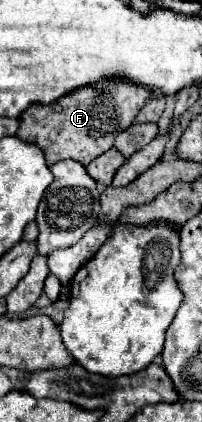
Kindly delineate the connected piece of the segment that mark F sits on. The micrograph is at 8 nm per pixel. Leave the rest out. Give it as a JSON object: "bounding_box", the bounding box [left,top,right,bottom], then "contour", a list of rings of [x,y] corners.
{"bounding_box":[16,78,152,166],"contour":[[[106,78],[92,86],[82,86],[74,92],[68,92],[48,106],[28,106],[18,118],[20,128],[16,132],[16,138],[40,146],[48,166],[66,158],[88,166],[94,158],[112,148],[114,138],[134,122],[136,114],[142,110],[150,96],[152,90],[142,84],[134,84],[126,78]]]}

